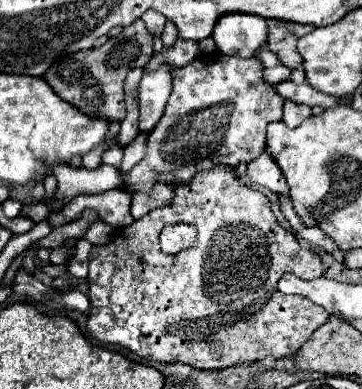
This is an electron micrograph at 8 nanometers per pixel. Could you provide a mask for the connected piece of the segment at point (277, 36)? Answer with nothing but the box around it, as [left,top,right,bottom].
[268,20,312,68]

